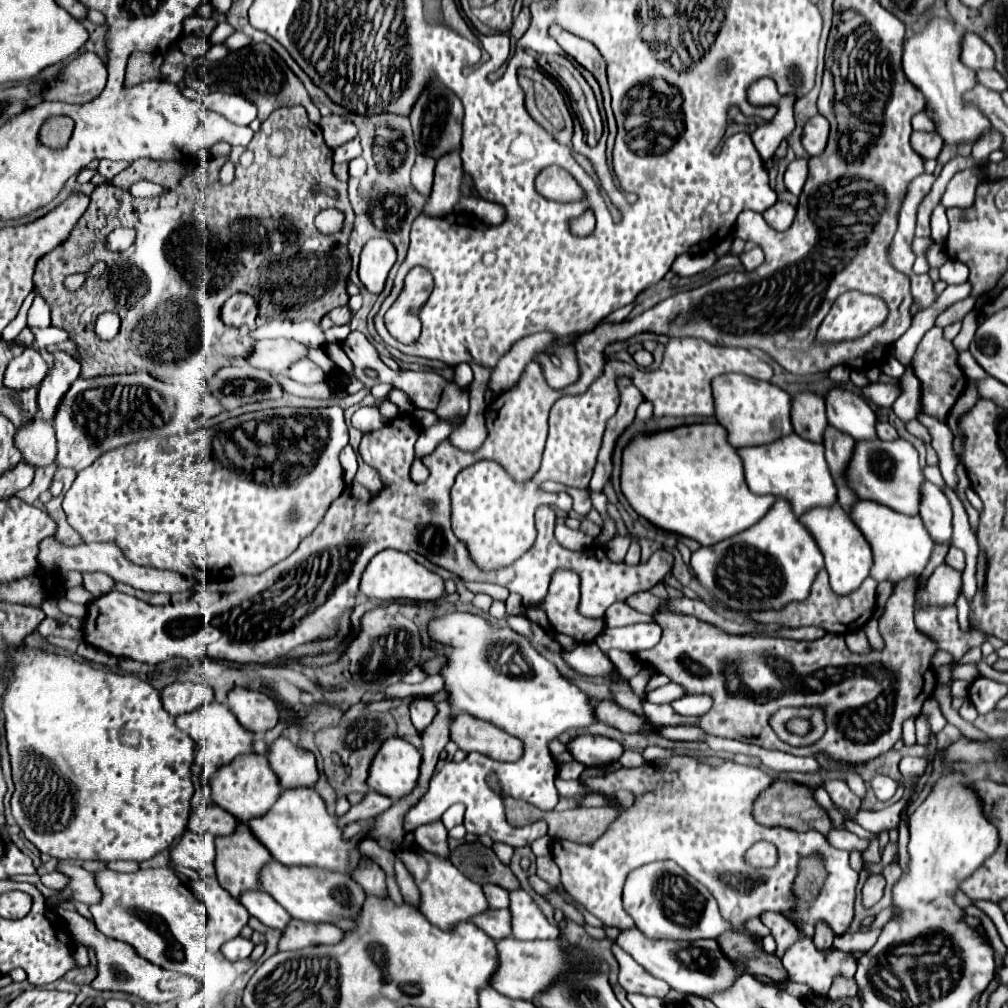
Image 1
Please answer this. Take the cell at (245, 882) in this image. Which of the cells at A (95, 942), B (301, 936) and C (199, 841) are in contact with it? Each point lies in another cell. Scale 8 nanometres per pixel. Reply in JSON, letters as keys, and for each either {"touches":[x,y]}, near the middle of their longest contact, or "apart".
{"A":"apart","B":"apart","C":{"touches":[216,847]}}

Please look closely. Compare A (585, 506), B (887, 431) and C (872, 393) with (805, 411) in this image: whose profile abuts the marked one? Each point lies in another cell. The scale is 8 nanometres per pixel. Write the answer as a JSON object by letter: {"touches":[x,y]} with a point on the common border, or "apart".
{"A":"apart","B":"apart","C":"apart"}

